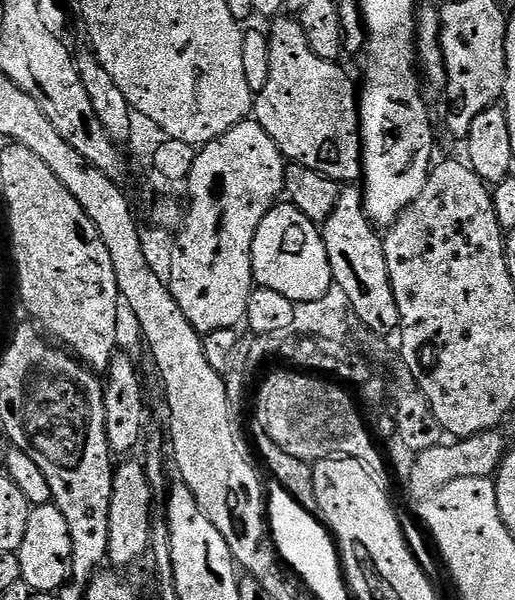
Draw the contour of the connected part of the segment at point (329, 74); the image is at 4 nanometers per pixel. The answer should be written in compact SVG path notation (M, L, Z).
M278 16L270 25L273 26L268 26L267 32L271 47L271 75L267 75L267 87L255 97L256 121L271 139L275 139L286 162L311 167L311 171L319 171L319 175L327 175L338 183L360 182L363 170L358 86L353 86L352 79L340 69L342 66L338 62L319 59L319 55L311 51L311 43L307 43L307 35L303 35L303 27L296 16Z

